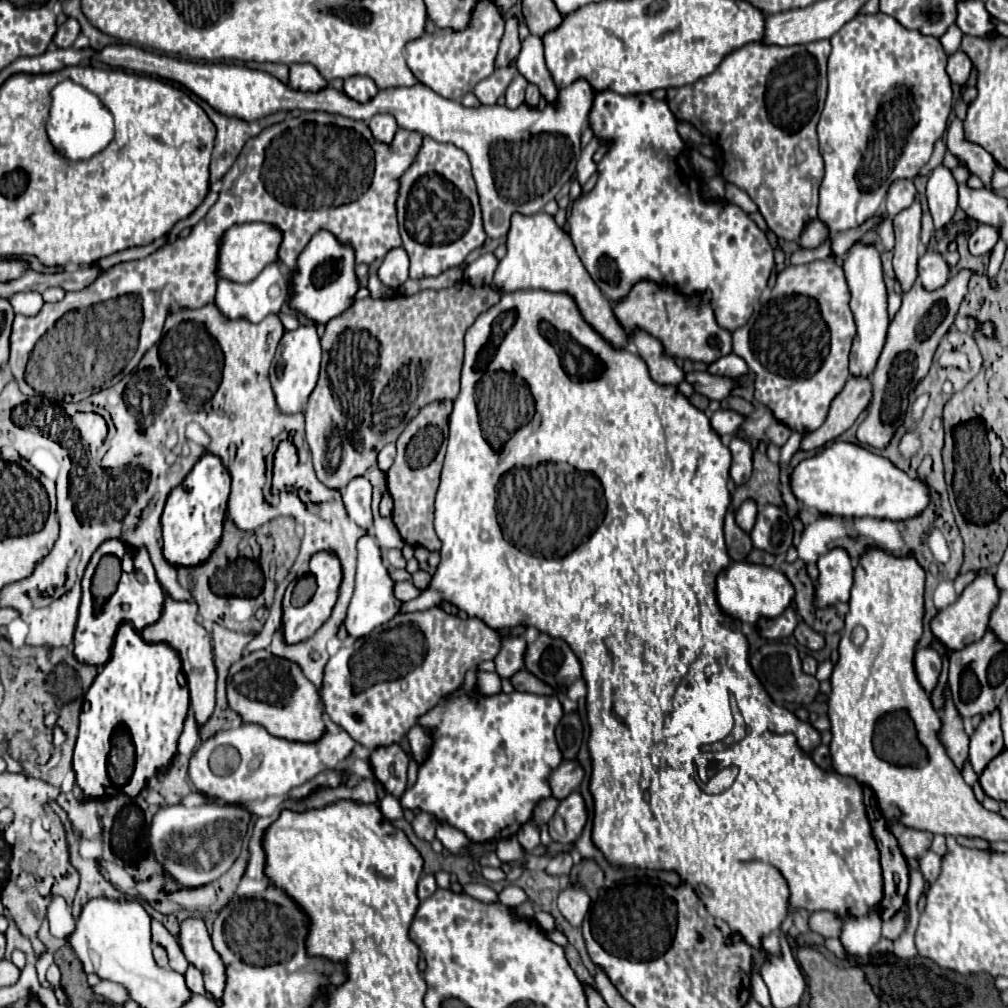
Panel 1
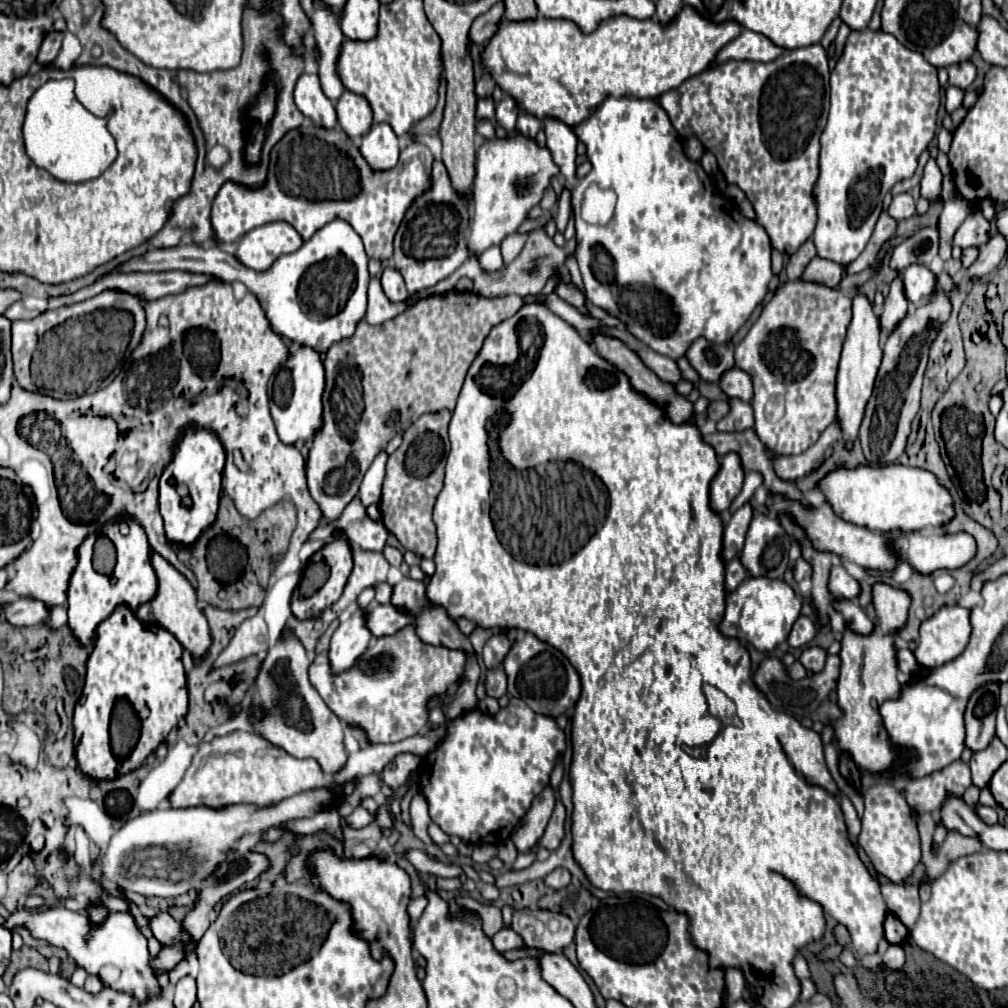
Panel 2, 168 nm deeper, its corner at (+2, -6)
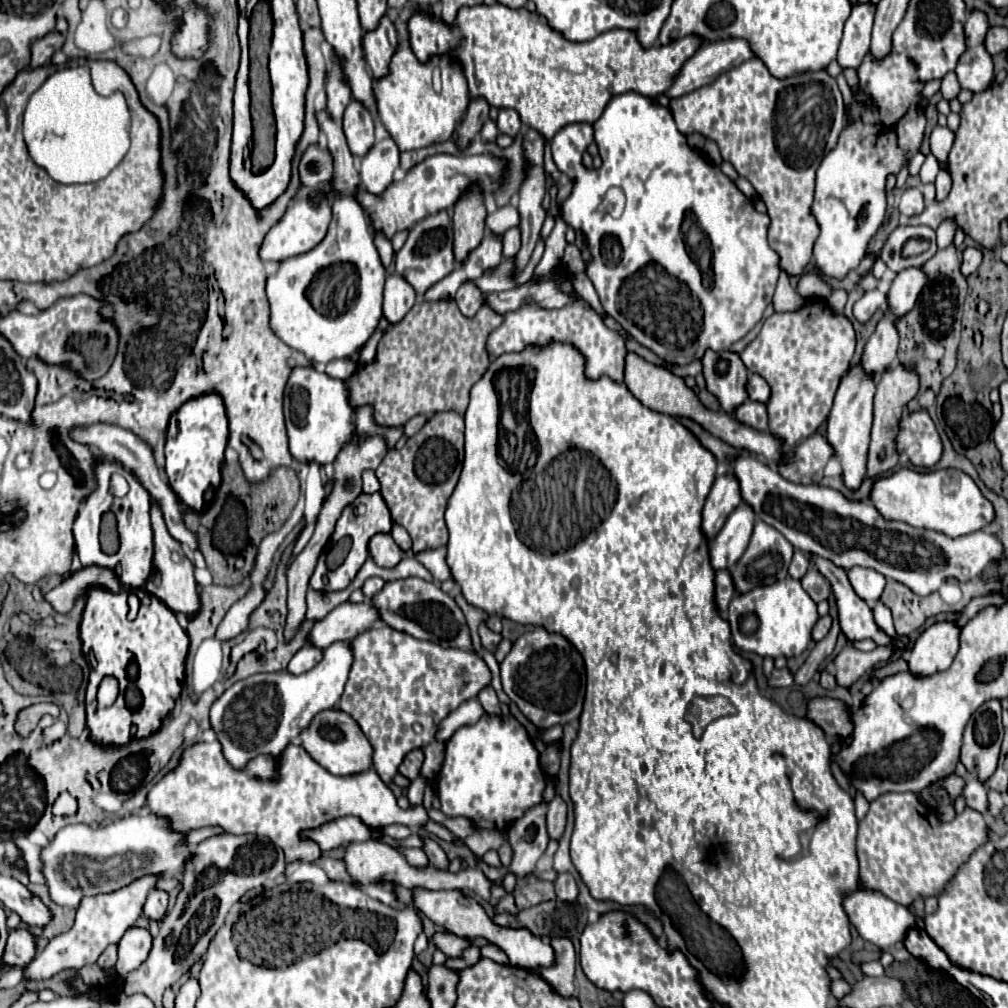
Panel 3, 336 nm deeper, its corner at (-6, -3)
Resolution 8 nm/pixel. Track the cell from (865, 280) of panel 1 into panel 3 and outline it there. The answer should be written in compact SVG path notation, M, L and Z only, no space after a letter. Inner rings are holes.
M855 364L843 376L833 410L829 414L827 426L827 440L835 450L835 456L841 460L843 466L843 480L849 490L857 490L861 480L865 478L865 462L867 462L867 446L869 446L869 430L873 422L873 396L877 392L875 374L867 372L863 364Z

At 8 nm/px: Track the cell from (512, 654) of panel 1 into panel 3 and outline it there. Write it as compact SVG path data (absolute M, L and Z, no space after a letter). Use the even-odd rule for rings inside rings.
M485 624L479 626L479 636L481 636L481 644L483 644L483 648L489 650L489 652L495 652L497 646L499 646L499 642L501 642L501 638L503 638L503 636L497 634L497 632L491 632Z

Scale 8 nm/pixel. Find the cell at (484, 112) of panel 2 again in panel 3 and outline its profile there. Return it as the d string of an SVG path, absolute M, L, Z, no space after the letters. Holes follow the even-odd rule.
M487 120L487 122L483 124L483 128L481 128L481 140L483 140L483 142L493 142L493 140L497 138L497 134L499 134L497 124L495 124L493 120Z

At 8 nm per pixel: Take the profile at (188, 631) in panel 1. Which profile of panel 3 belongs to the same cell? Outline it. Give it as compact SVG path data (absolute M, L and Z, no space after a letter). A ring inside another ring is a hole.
M155 504L151 506L151 526L155 534L153 538L155 540L155 576L147 580L145 592L161 600L169 610L179 612L191 620L201 610L201 598L199 598L199 588L197 588L195 574L193 574L193 562L185 556L185 552L181 550L181 544L167 532L163 516Z

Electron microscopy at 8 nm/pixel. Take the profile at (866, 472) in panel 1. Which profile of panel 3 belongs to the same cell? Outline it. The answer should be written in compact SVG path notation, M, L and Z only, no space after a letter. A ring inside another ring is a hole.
M901 468L889 476L875 480L869 492L869 502L885 520L907 522L915 528L929 528L947 536L971 534L993 522L991 502L981 494L977 484L965 472L955 468L925 472Z

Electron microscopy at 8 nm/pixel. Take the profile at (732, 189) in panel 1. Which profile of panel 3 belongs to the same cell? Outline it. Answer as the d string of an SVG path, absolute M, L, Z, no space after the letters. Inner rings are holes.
M783 270L781 276L779 276L779 284L777 284L777 290L775 290L775 296L773 296L773 306L775 306L775 312L789 312L789 310L799 310L799 306L803 304L805 300L795 292L795 288L789 284L789 276L787 272Z

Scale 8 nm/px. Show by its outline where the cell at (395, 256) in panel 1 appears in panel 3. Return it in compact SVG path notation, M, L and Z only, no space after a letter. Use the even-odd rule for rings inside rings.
M401 274L387 276L385 294L383 294L383 316L389 322L393 324L399 322L411 310L415 300L417 300L415 290Z

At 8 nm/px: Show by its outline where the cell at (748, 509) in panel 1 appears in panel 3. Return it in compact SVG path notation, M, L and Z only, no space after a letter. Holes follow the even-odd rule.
M741 502L725 520L721 532L709 544L711 566L715 570L731 570L747 548L755 512L747 502Z

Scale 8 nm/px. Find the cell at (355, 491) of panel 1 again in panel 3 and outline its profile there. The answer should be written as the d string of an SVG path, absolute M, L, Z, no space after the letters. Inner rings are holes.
M381 532L369 540L369 554L379 566L385 568L395 566L403 558L401 548L391 540L391 534L381 534Z

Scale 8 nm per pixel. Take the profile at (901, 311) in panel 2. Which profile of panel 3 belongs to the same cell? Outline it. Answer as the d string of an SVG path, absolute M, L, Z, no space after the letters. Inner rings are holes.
M891 312L879 320L877 330L867 340L867 346L861 358L863 368L867 372L879 374L883 372L883 368L889 368L891 364L897 362L897 346L899 346L897 318L889 318L889 316Z

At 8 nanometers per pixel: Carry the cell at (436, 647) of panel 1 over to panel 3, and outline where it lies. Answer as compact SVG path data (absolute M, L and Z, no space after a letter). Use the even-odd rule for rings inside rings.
M303 646L295 656L293 660L289 662L287 666L287 672L291 674L303 674L303 672L309 672L315 668L315 664L319 664L323 658L323 650L321 648L315 648L315 646Z

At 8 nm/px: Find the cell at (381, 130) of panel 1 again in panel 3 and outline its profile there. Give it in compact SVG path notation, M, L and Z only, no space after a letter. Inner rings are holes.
M391 136L375 142L371 150L363 156L361 164L361 184L373 192L381 194L393 180L393 172L399 168L399 146Z

